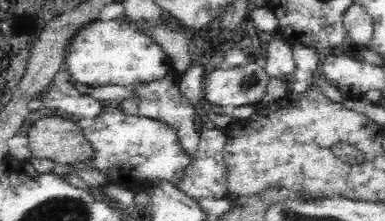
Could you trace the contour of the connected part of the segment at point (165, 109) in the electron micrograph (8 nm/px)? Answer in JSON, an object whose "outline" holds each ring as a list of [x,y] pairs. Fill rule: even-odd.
{"outline":[[[172,69],[168,76],[160,81],[136,84],[136,94],[138,94],[138,99],[124,99],[118,103],[118,108],[124,113],[163,121],[166,125],[173,127],[178,132],[184,155],[192,156],[198,148],[200,132],[196,130],[196,121],[194,121],[195,109],[185,97],[182,97],[179,90],[177,73],[174,73]]]}

